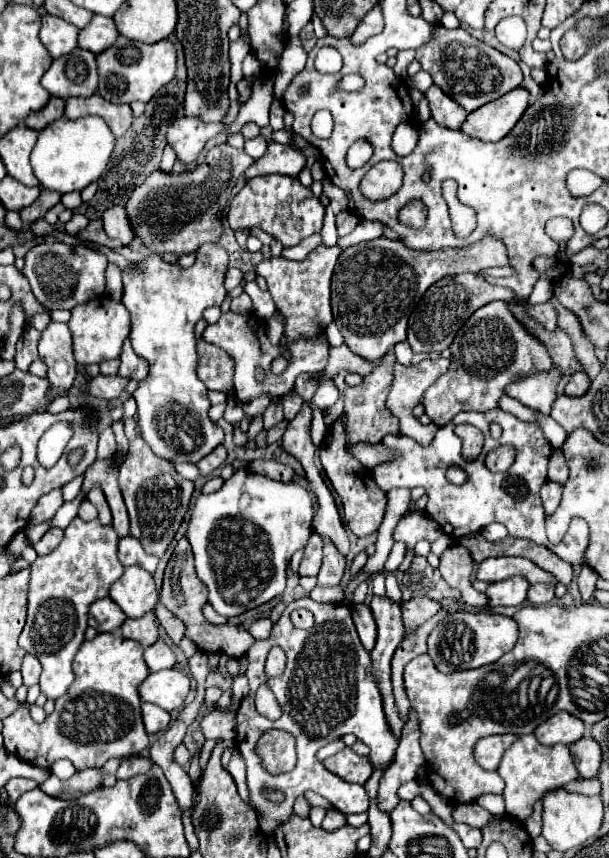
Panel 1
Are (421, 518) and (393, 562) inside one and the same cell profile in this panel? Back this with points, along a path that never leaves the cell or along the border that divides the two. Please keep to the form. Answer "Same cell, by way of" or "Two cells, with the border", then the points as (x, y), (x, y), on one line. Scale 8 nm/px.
Two cells, with the border (394, 542), (402, 541), (403, 543), (405, 543), (405, 545), (407, 545), (405, 559), (403, 559), (403, 563), (399, 565), (398, 569)

